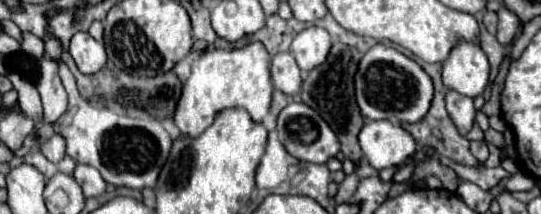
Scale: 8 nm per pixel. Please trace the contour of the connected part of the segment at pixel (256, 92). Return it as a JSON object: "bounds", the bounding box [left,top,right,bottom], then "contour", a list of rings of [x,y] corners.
{"bounds":[174,41,274,135],"contour":[[[260,41],[232,51],[206,49],[192,61],[192,71],[184,81],[174,123],[180,127],[182,135],[200,135],[200,131],[210,127],[212,119],[224,107],[244,107],[252,119],[262,121],[262,117],[270,109],[272,91],[274,87],[270,79],[270,55]]]}

